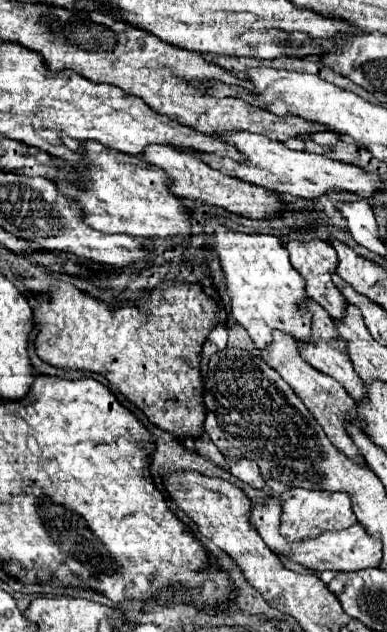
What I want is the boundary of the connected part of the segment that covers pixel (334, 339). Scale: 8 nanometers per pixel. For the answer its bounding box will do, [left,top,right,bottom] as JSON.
[299,299,367,401]

